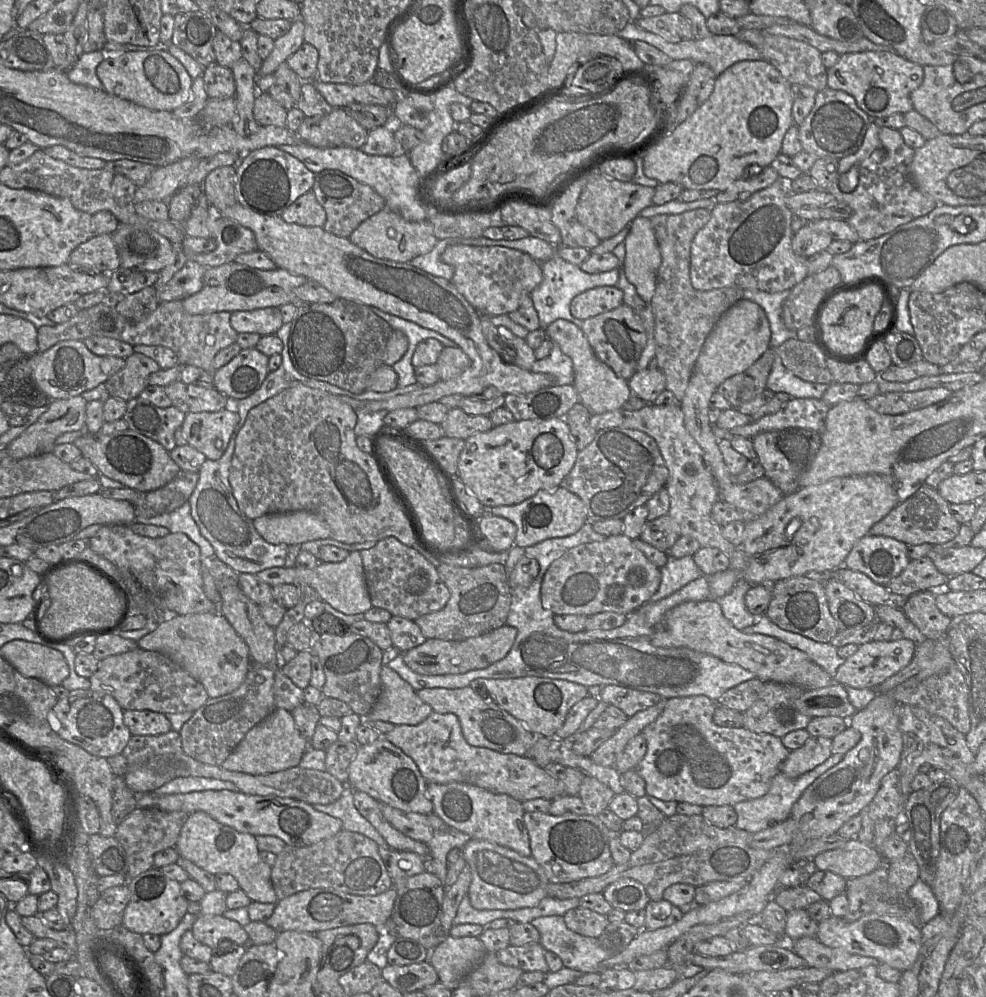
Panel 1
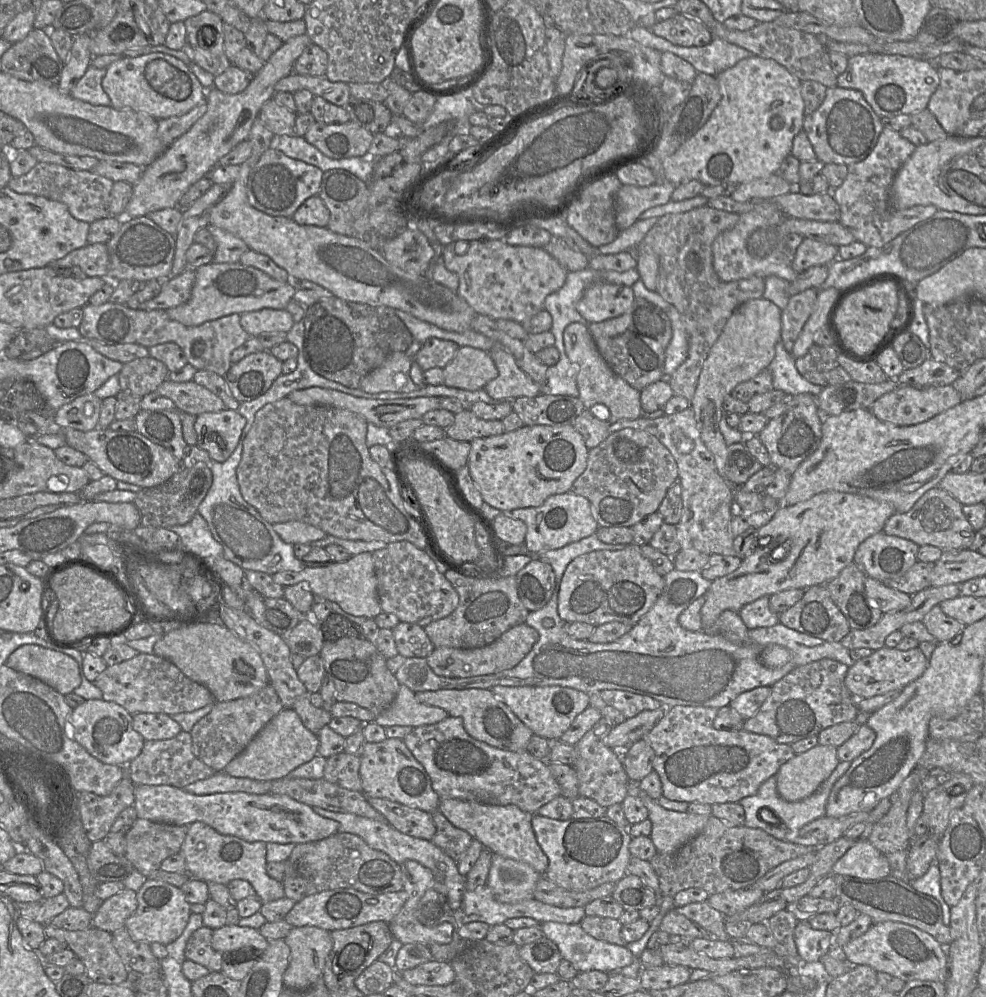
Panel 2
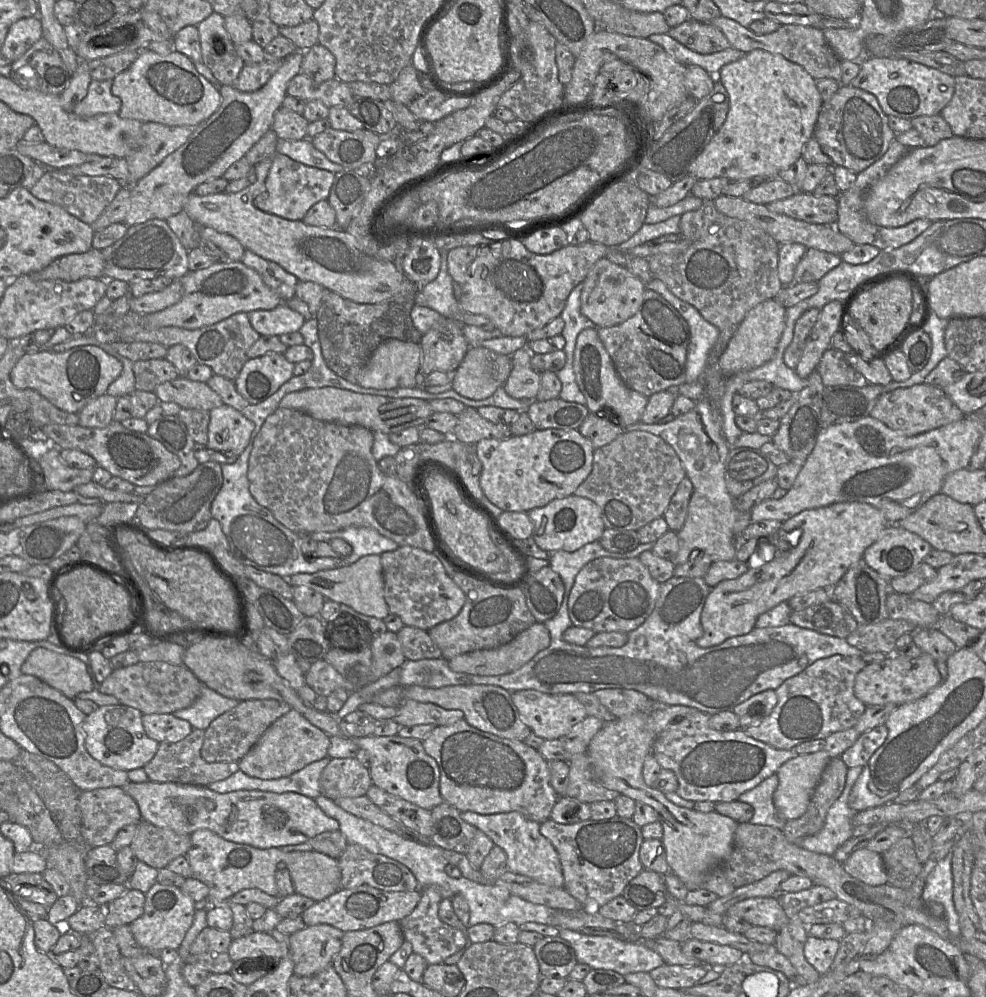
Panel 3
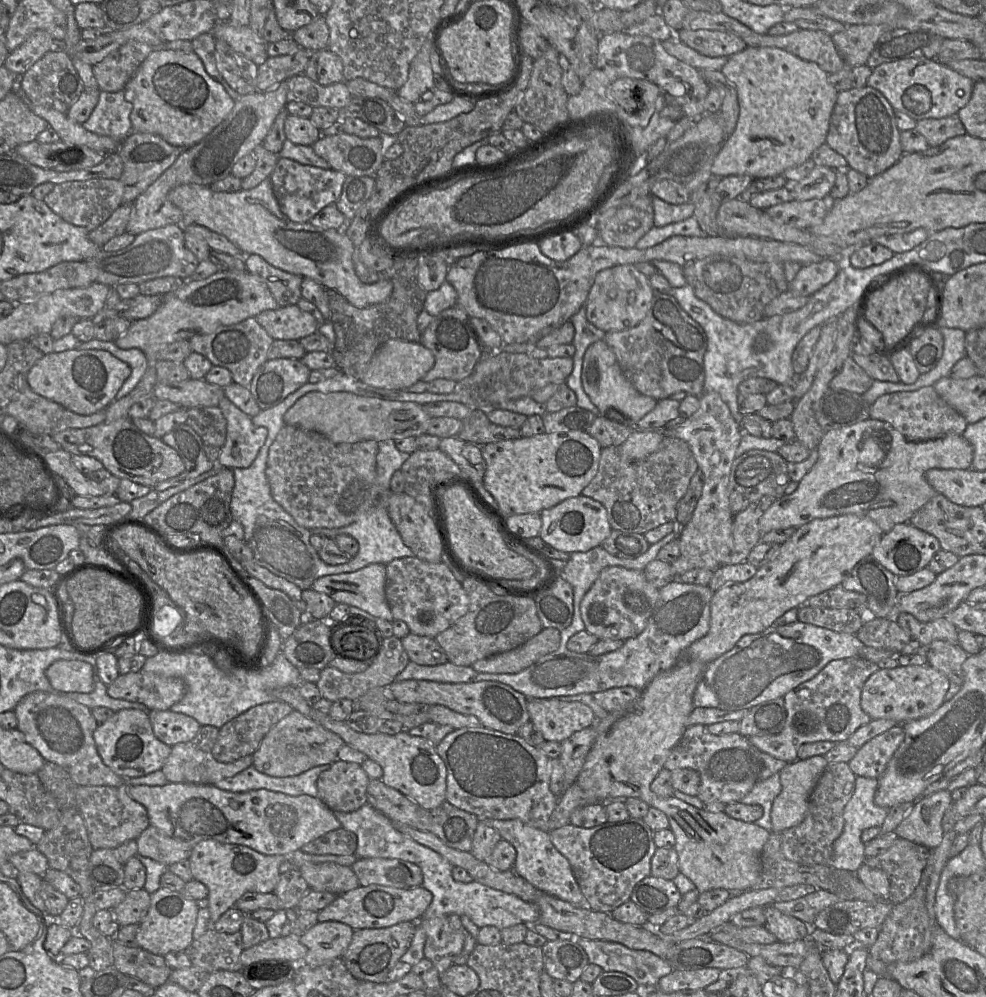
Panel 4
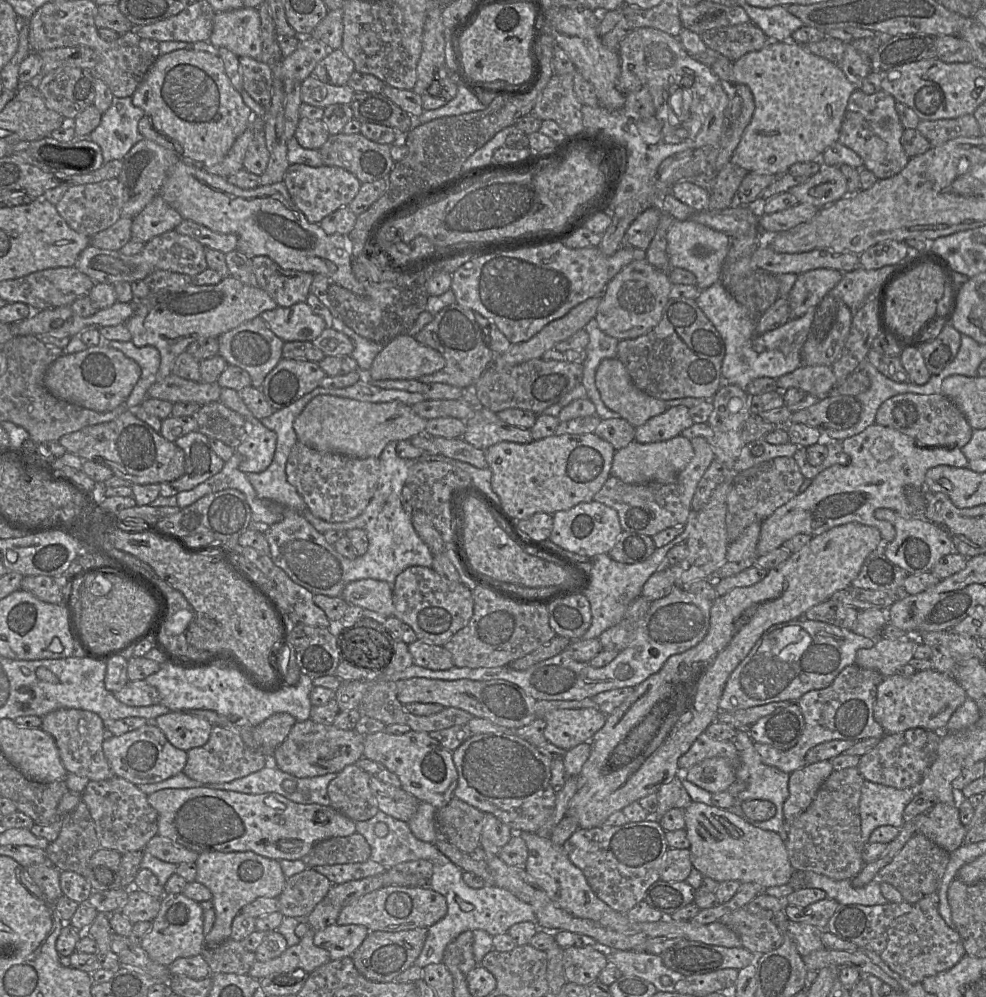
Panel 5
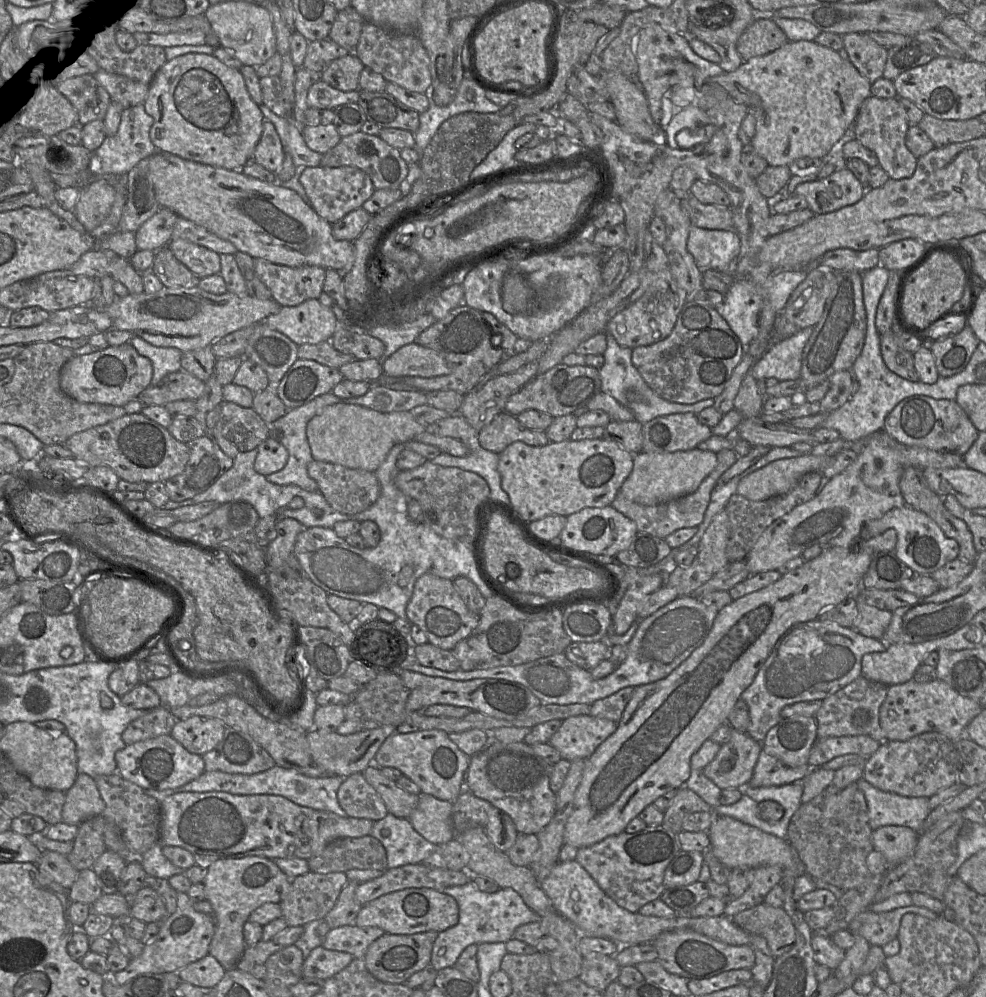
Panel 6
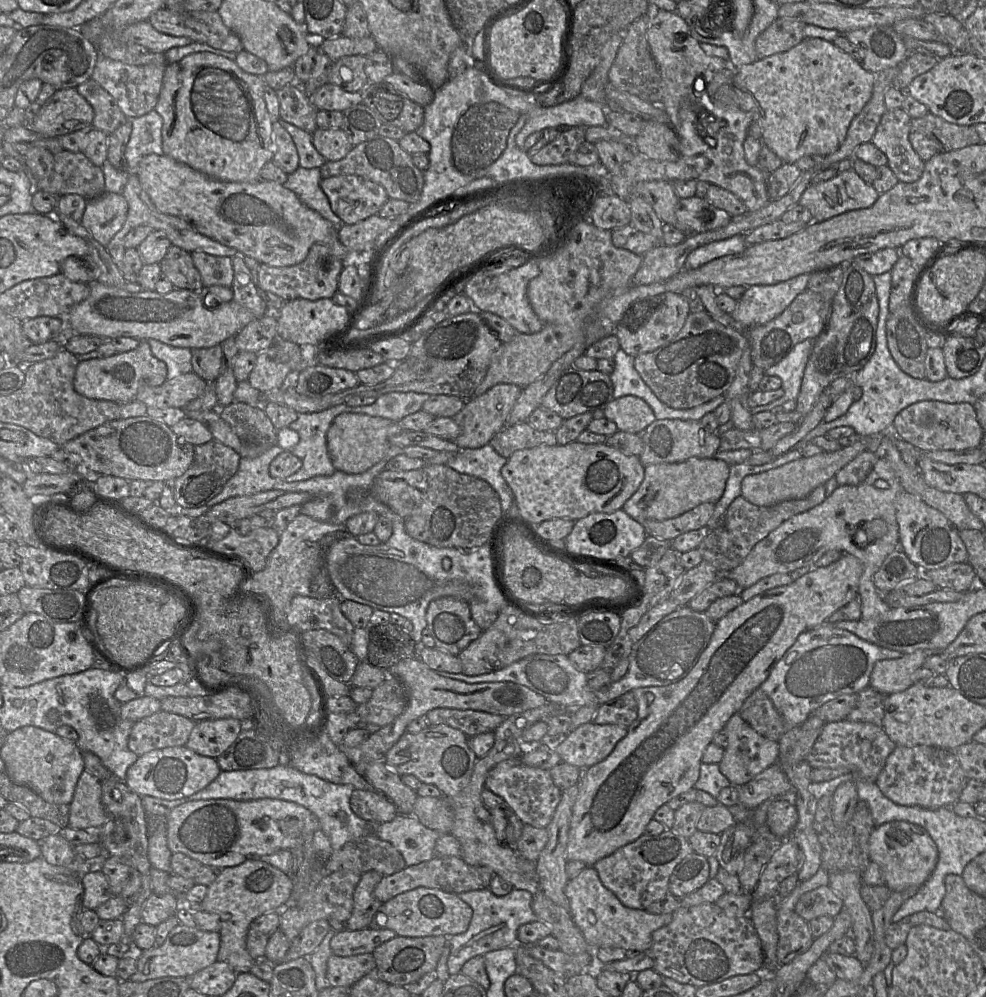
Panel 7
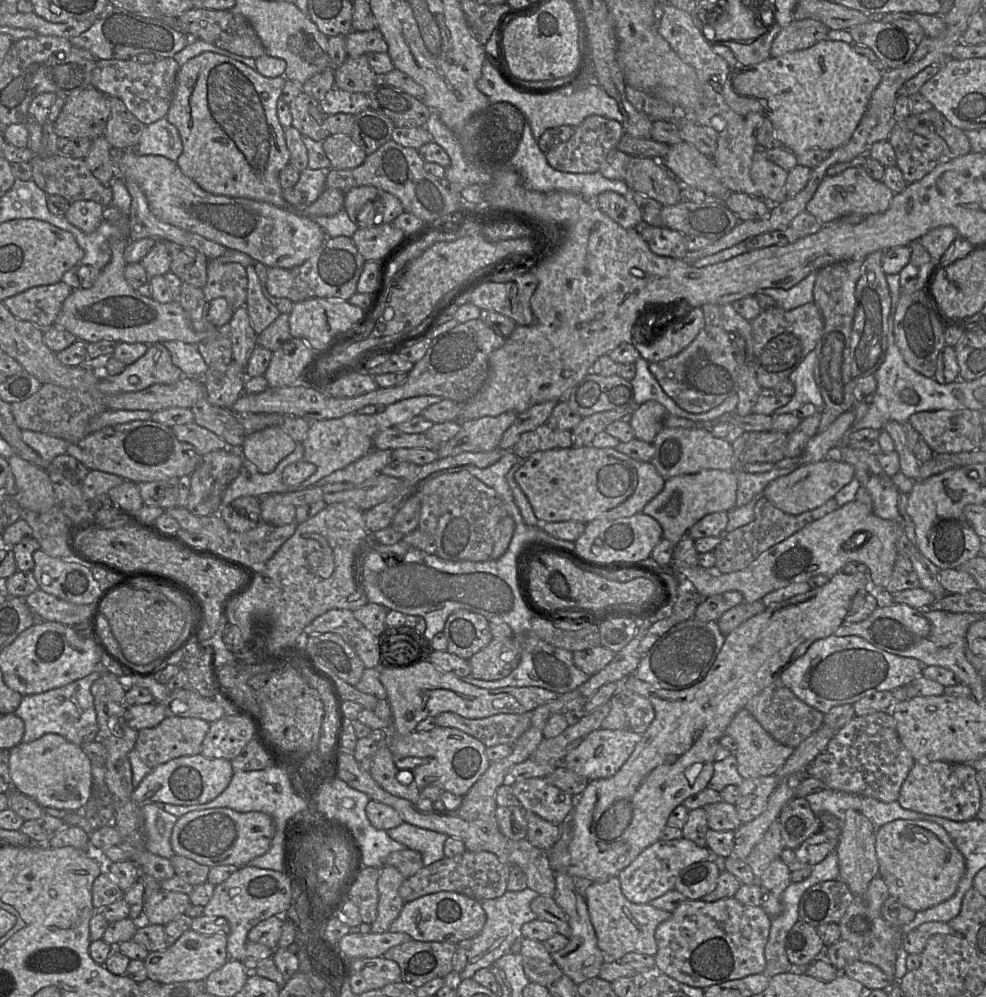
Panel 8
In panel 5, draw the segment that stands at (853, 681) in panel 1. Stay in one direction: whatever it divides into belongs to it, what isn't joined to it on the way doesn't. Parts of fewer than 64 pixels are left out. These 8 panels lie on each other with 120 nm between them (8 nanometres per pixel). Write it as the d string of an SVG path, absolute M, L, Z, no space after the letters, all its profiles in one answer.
M934 669L916 671L908 677L896 673L884 677L879 684L873 715L887 734L900 733L912 728L944 731L952 714L967 697L965 690L955 679Z

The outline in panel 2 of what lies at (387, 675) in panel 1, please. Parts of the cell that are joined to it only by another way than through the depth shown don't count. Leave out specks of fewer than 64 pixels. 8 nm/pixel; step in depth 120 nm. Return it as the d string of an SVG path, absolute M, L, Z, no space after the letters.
M400 685L393 702L373 722L383 727L399 725L415 728L435 724L448 716L442 708L419 702L415 698L415 692Z

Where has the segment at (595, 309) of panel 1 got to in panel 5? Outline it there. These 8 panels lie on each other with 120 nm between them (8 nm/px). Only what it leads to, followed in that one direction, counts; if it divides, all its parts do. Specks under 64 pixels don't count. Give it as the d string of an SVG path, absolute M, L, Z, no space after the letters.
M637 259L608 282L599 297L594 320L601 331L617 340L634 339L645 335L660 322L663 310L671 299L672 285L666 272L655 268L647 259Z

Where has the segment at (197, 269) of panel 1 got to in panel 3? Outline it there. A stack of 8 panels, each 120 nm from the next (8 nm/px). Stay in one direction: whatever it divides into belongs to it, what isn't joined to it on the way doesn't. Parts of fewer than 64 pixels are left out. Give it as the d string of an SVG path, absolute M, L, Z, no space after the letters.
M172 280L172 283L162 291L148 293L140 298L131 298L129 309L140 315L156 313L179 302L183 293L181 280Z

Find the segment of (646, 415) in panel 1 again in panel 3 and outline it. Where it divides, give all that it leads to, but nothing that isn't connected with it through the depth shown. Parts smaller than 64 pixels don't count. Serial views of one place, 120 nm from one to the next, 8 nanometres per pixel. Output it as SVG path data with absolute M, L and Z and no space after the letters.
M700 379L677 387L679 395L697 402L695 407L663 424L636 424L626 426L624 432L646 431L665 440L675 450L685 469L686 477L693 484L693 493L683 527L677 532L679 550L669 558L675 566L684 564L697 555L707 556L713 562L736 559L734 536L734 501L725 481L725 462L730 446L727 444L721 425L721 414L705 397L705 388Z

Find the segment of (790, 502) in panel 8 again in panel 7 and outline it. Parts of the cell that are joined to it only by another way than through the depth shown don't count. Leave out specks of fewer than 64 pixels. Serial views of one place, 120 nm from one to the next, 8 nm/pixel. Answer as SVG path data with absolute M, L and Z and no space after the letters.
M865 439L838 451L824 451L820 454L802 457L780 467L746 476L741 482L741 496L757 506L774 506L784 501L797 500L809 495L815 488L824 485L829 479L853 460L858 454L866 451Z

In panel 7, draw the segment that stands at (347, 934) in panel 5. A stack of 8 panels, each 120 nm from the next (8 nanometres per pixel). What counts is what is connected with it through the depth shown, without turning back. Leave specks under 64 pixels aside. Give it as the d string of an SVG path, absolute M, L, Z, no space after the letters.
M365 928L361 930L343 929L336 931L330 941L332 953L337 956L372 954L382 943L396 937L390 929Z

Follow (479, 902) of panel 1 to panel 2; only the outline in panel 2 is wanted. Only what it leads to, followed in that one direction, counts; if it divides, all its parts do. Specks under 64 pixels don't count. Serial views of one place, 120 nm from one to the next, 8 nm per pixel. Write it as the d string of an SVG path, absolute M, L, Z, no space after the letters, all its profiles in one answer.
M493 854L486 886L498 901L518 903L534 899L536 885L542 876L527 863Z

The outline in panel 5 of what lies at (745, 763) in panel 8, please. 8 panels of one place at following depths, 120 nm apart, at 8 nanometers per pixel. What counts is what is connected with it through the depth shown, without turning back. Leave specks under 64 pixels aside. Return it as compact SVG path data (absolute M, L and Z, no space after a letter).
M712 757L683 771L685 779L710 792L721 793L736 780L736 770L725 758Z

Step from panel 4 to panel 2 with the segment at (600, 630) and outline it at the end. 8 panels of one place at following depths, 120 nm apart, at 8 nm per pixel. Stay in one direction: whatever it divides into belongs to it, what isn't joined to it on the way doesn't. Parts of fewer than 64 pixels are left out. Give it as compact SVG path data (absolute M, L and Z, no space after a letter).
M631 543L619 550L592 551L572 560L559 585L557 610L560 618L565 622L585 622L593 626L612 621L636 624L651 609L664 588L664 577L654 570L640 547Z

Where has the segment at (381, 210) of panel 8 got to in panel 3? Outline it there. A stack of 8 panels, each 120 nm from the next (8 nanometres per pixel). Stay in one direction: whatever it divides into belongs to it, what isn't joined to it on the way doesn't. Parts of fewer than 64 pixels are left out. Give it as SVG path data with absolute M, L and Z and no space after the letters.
M276 153L264 186L254 198L254 205L261 211L287 220L302 220L315 203L328 199L334 177L335 174L330 171L308 166Z

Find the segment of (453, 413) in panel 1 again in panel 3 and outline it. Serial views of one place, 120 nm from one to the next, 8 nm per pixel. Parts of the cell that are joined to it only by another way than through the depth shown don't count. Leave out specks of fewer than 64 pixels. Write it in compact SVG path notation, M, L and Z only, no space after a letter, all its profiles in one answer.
M466 407L458 416L451 437L463 444L475 445L483 439L507 439L512 436L509 425L483 419L475 408Z

